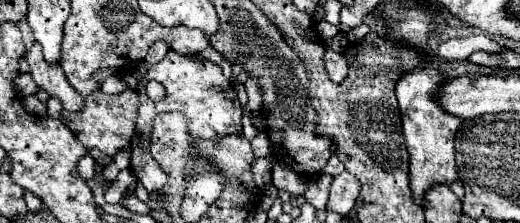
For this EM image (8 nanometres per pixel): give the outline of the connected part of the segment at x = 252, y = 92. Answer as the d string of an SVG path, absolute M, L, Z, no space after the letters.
M248 78L245 83L245 89L248 96L249 111L260 111L262 109L262 95L259 92L258 83L255 79Z

